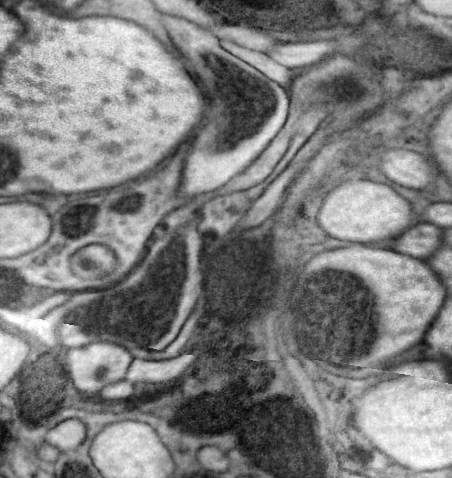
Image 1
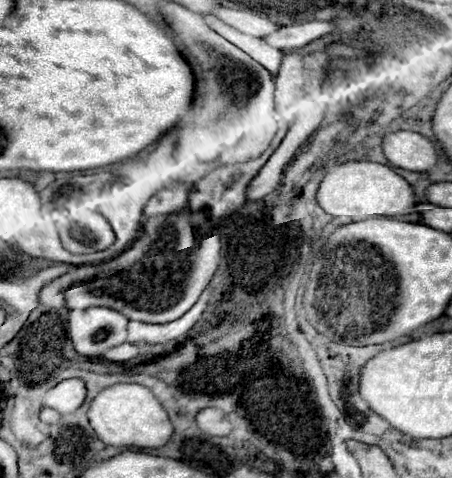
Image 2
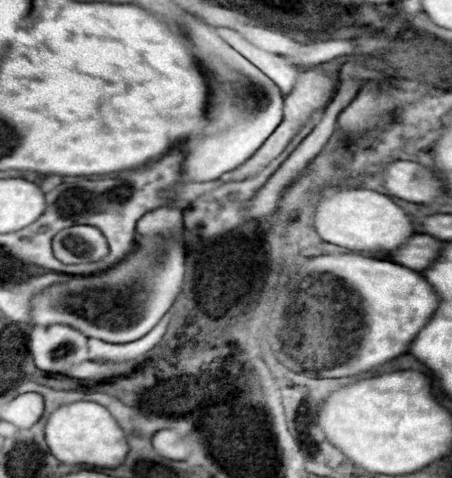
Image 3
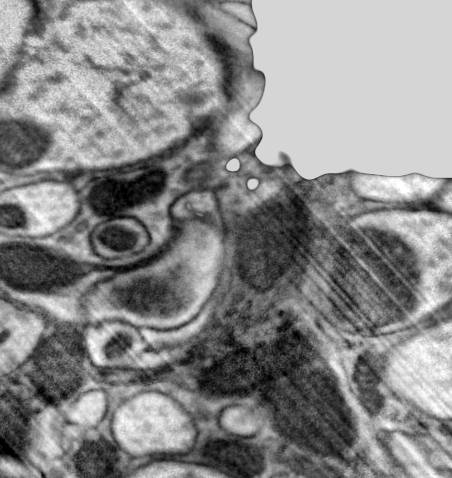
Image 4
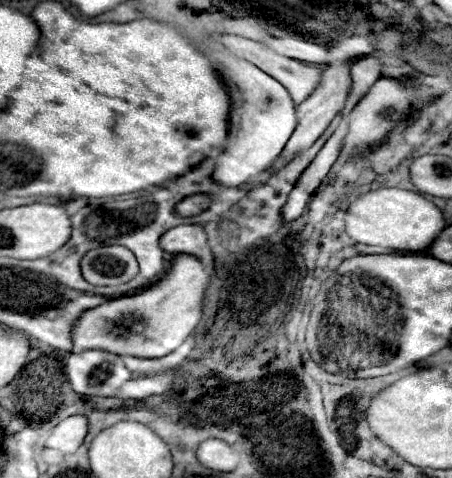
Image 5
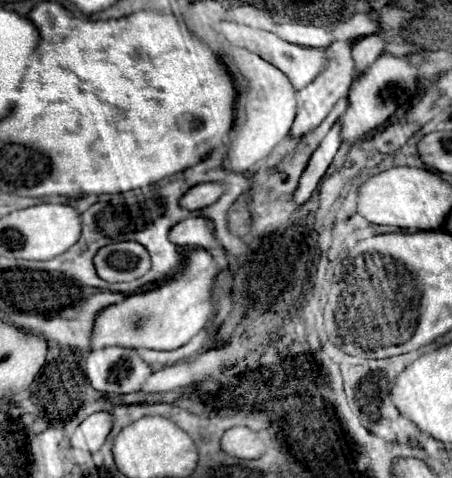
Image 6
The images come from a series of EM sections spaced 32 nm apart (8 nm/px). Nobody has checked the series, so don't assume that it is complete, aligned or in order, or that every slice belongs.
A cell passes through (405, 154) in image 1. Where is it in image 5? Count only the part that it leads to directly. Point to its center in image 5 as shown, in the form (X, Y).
(431, 174)

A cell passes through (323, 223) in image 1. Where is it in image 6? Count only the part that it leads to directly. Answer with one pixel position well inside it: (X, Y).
(407, 199)

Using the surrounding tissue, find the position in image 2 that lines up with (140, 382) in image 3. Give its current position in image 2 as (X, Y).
(183, 361)

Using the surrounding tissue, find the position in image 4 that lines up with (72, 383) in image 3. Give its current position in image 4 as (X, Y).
(130, 375)

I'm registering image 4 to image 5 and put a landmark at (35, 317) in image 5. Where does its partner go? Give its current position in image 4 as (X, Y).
(51, 294)

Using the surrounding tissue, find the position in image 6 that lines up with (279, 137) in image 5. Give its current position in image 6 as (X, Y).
(282, 122)

